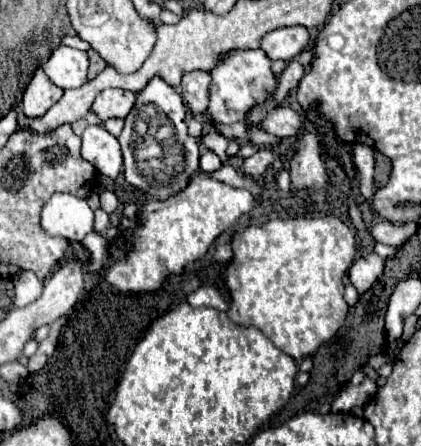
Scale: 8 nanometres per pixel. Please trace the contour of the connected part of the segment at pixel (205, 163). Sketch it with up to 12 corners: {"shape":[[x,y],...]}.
{"shape":[[214,151],[200,157],[202,171],[216,171],[222,163]]}

